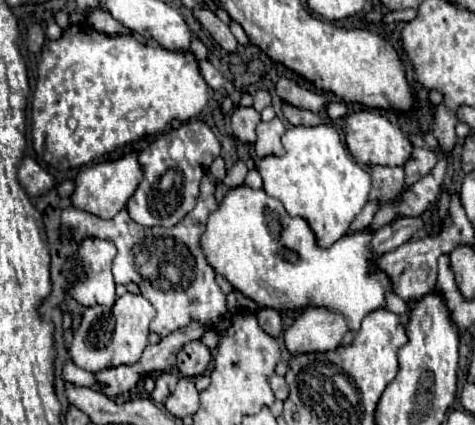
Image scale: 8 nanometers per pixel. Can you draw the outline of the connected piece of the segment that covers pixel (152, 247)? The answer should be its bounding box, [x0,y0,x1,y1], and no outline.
[60,176,226,338]

